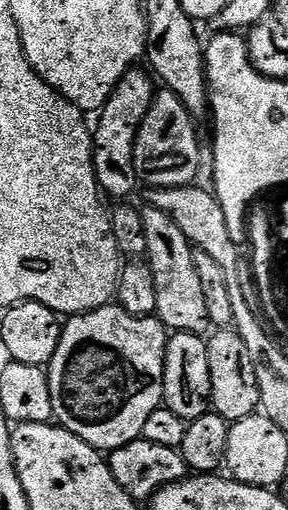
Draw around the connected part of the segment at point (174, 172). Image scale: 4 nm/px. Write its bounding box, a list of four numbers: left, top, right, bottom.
[134,90,200,188]

